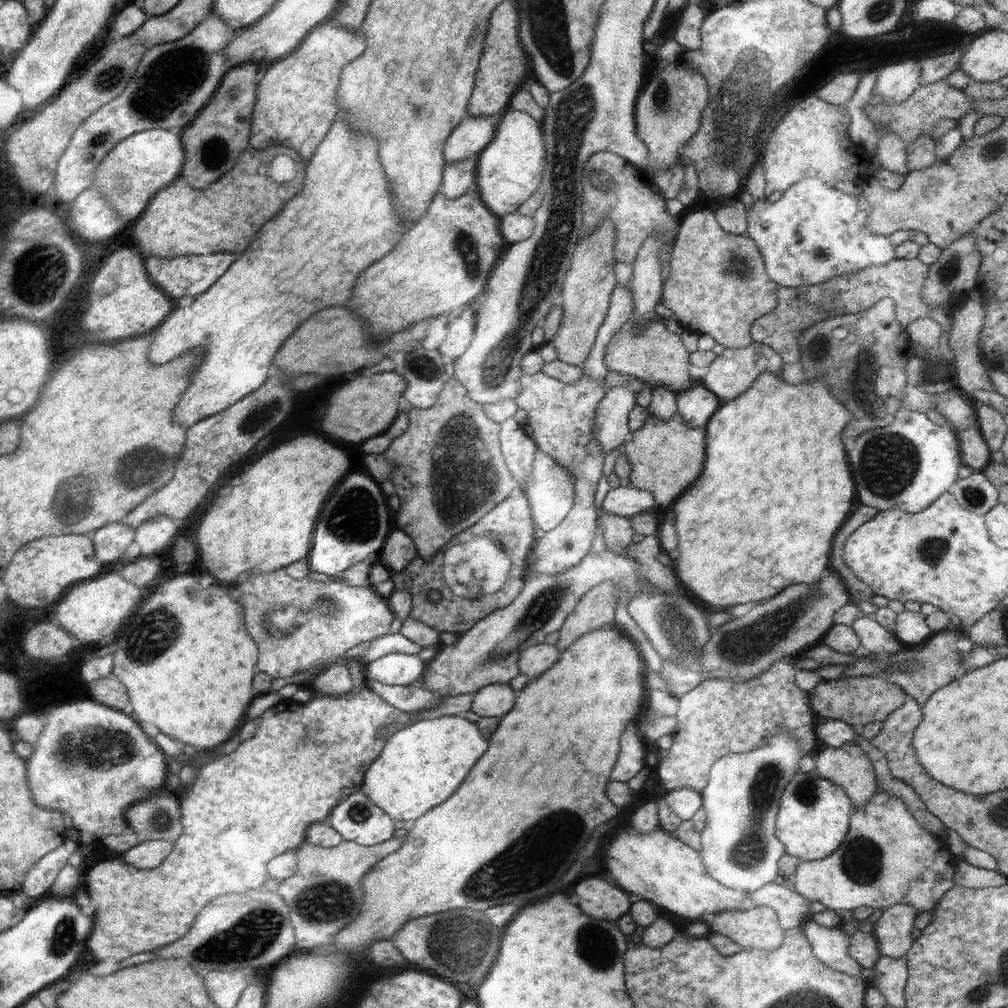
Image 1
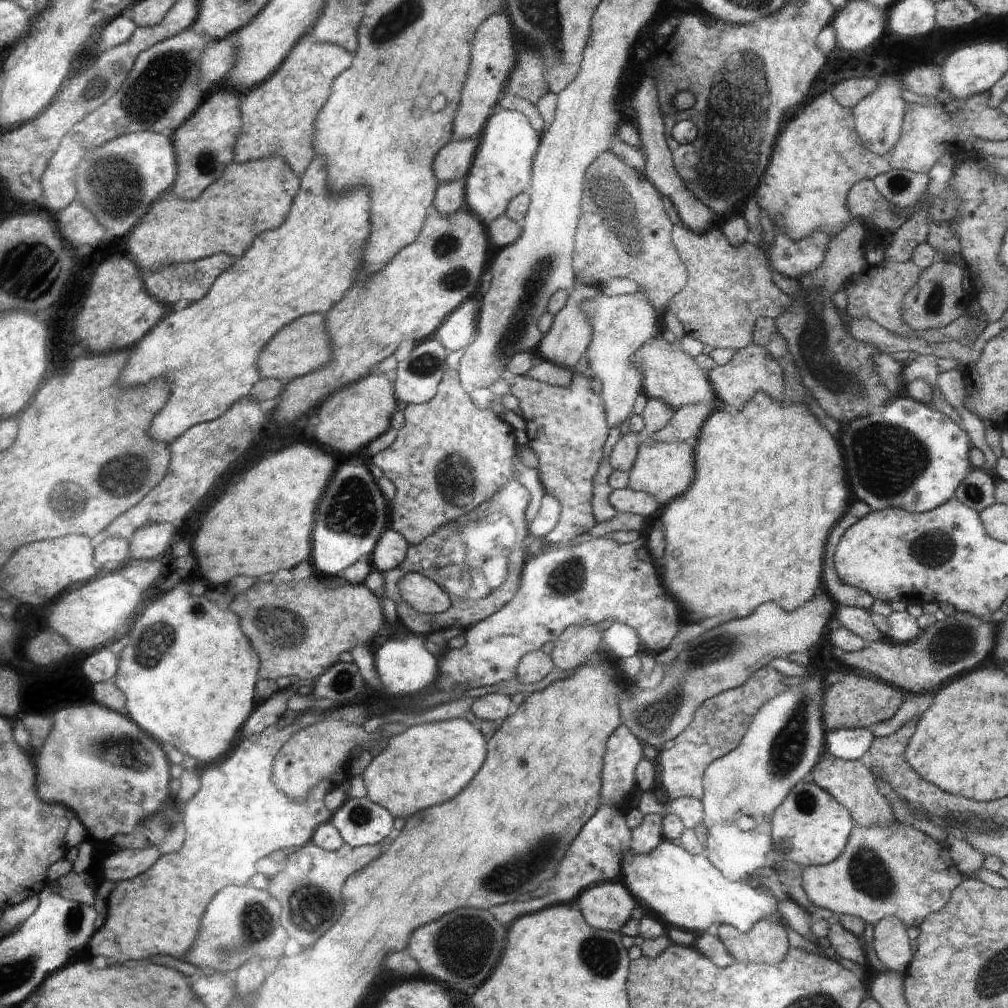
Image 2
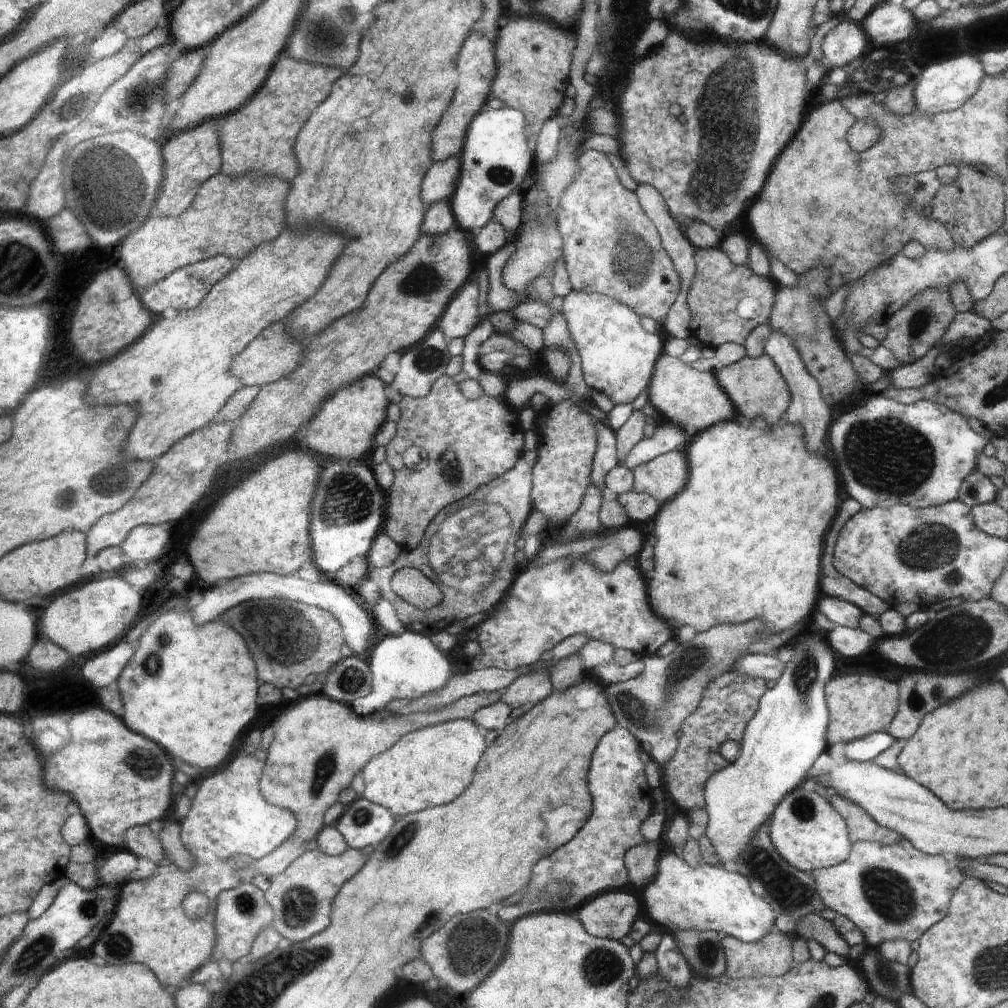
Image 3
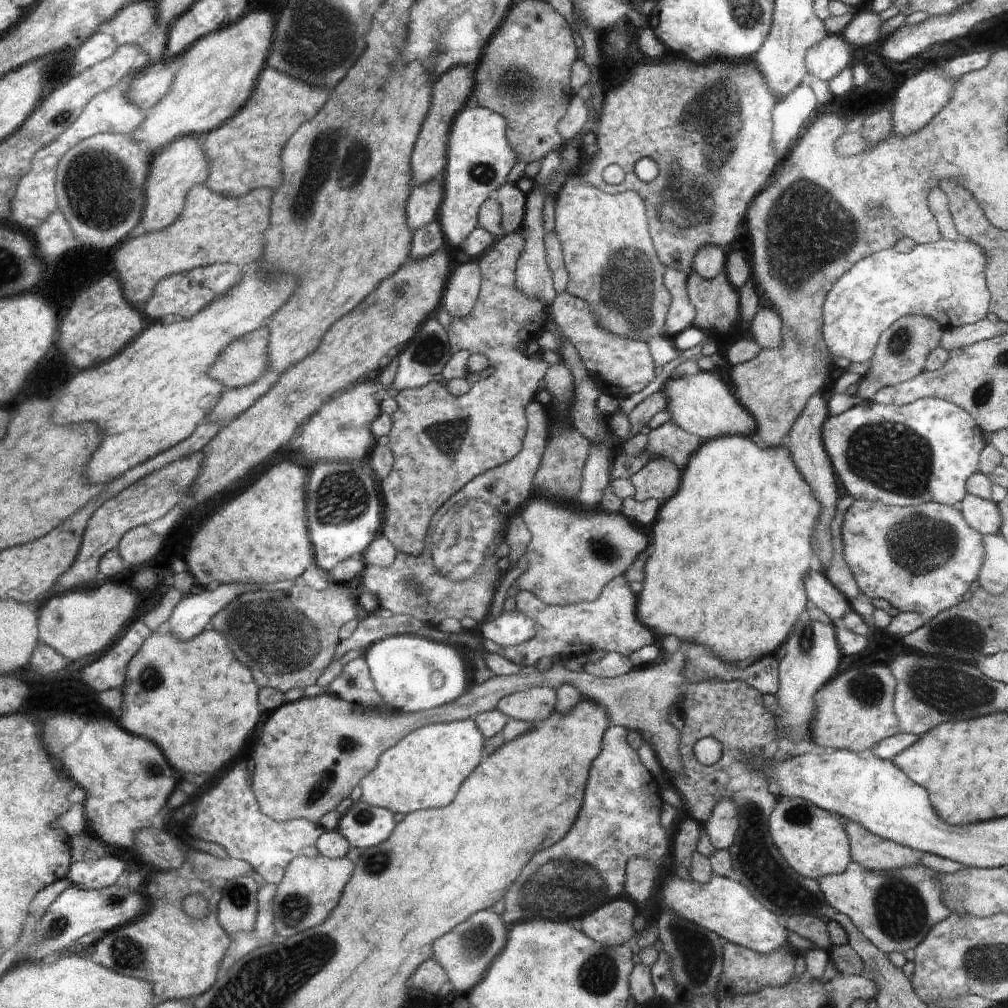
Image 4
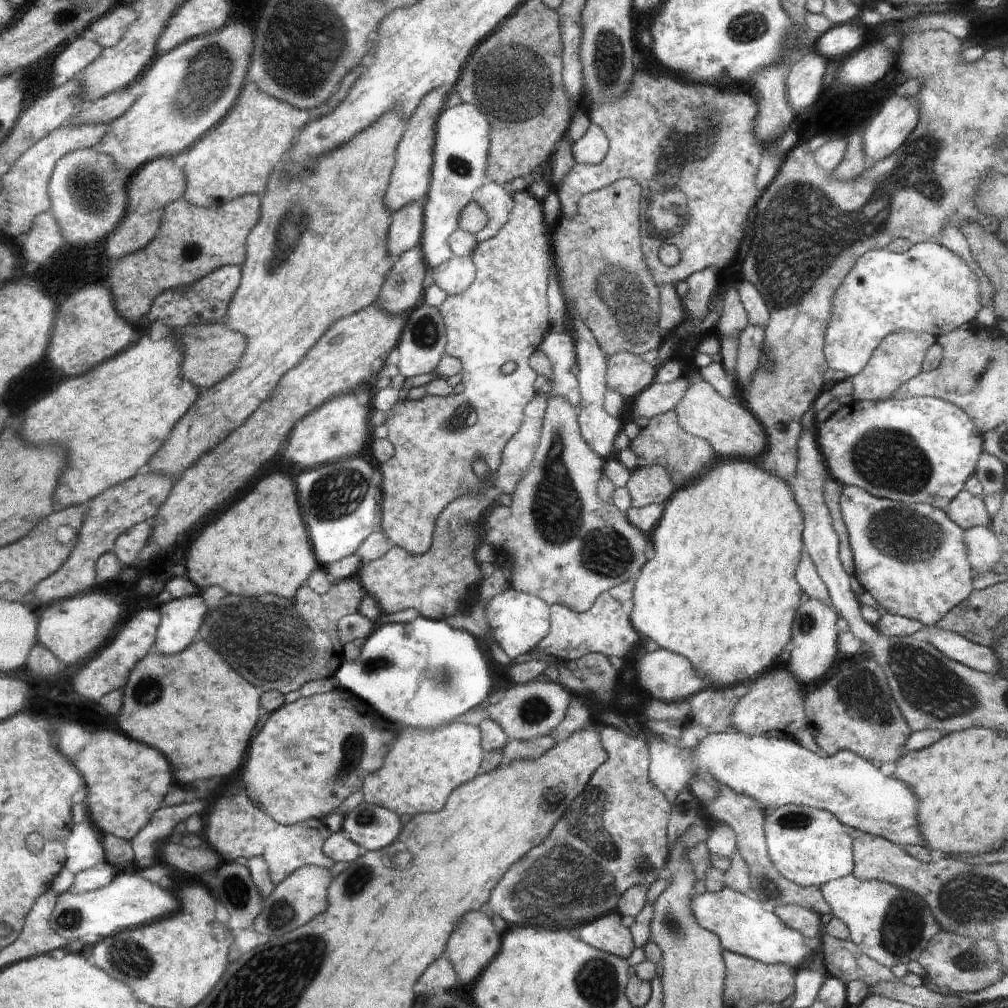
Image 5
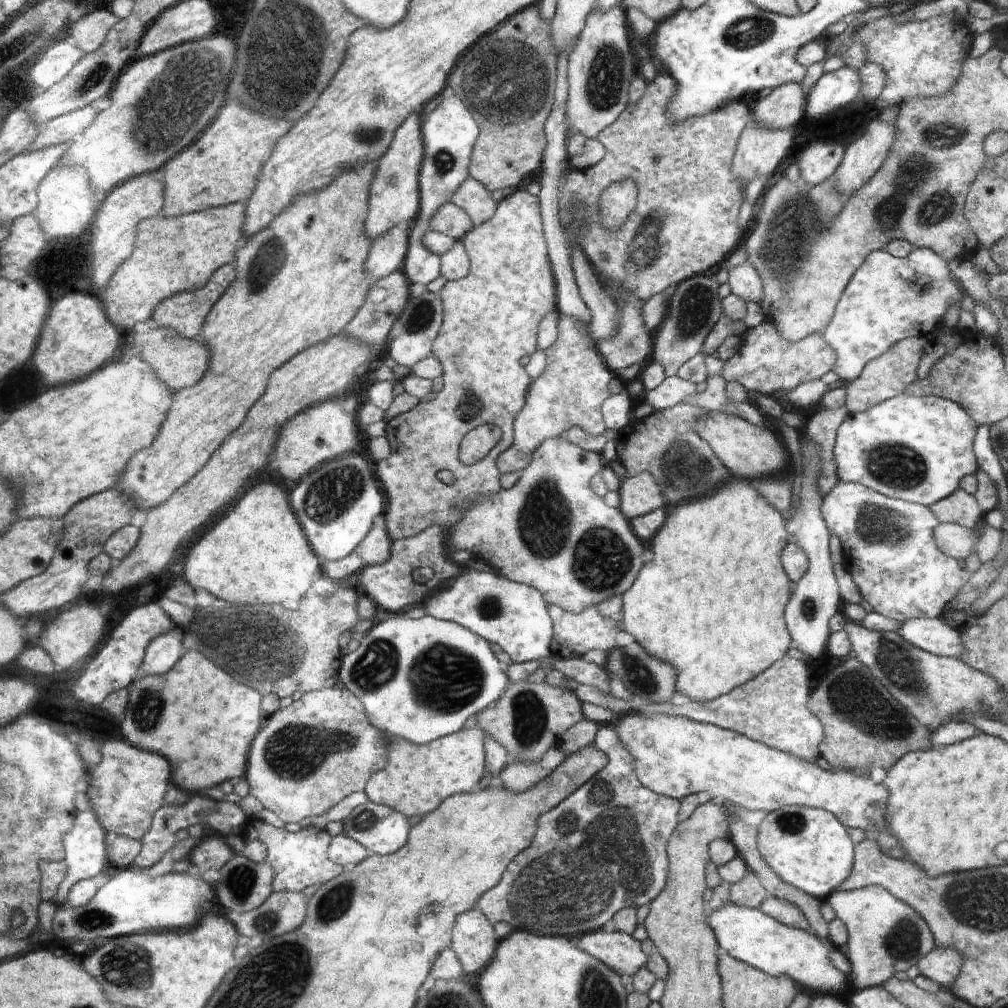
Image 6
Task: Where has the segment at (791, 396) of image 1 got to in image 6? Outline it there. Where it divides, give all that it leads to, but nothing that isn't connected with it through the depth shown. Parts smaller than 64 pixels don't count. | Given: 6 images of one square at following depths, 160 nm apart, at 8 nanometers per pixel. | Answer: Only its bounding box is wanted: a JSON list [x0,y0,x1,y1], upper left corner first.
[621,478,792,704]

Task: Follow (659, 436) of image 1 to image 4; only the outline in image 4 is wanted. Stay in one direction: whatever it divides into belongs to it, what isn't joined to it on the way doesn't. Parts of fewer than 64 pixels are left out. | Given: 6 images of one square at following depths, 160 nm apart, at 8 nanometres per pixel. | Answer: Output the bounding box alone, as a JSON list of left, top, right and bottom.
[629,459,682,504]

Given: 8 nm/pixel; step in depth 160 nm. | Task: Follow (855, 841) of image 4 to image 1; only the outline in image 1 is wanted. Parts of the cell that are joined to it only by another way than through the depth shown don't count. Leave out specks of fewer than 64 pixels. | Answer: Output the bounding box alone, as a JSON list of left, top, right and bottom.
[811,743,876,806]

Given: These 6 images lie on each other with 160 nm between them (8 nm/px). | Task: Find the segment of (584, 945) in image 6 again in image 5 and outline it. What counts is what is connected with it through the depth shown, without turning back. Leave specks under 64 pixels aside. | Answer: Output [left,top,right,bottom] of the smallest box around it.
[580,912,634,958]

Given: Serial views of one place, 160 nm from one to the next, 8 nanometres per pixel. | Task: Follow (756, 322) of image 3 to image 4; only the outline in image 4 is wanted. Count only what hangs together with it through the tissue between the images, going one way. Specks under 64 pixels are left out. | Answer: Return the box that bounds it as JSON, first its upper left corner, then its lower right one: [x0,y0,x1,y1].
[686,270,743,338]

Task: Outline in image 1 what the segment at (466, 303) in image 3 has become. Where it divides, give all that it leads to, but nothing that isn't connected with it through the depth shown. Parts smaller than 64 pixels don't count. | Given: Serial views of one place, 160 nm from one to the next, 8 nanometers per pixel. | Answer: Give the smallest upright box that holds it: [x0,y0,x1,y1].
[438,306,474,365]

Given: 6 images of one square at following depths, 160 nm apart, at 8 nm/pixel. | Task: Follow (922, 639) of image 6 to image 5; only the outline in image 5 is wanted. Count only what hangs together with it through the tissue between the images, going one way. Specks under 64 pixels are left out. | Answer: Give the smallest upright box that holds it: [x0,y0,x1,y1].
[928,625,1000,675]

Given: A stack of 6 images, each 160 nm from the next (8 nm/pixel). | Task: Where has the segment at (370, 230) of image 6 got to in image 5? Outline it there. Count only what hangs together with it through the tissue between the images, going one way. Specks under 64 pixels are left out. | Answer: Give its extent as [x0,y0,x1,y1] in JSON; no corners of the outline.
[387,90,446,212]

